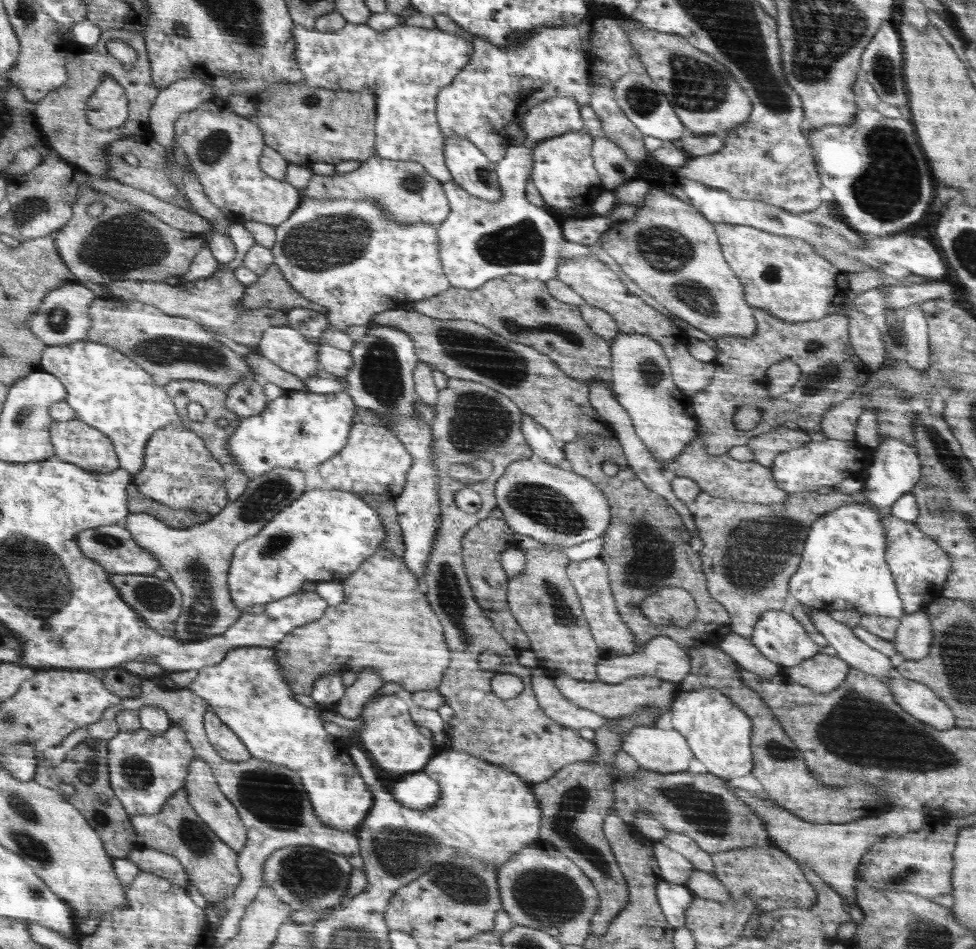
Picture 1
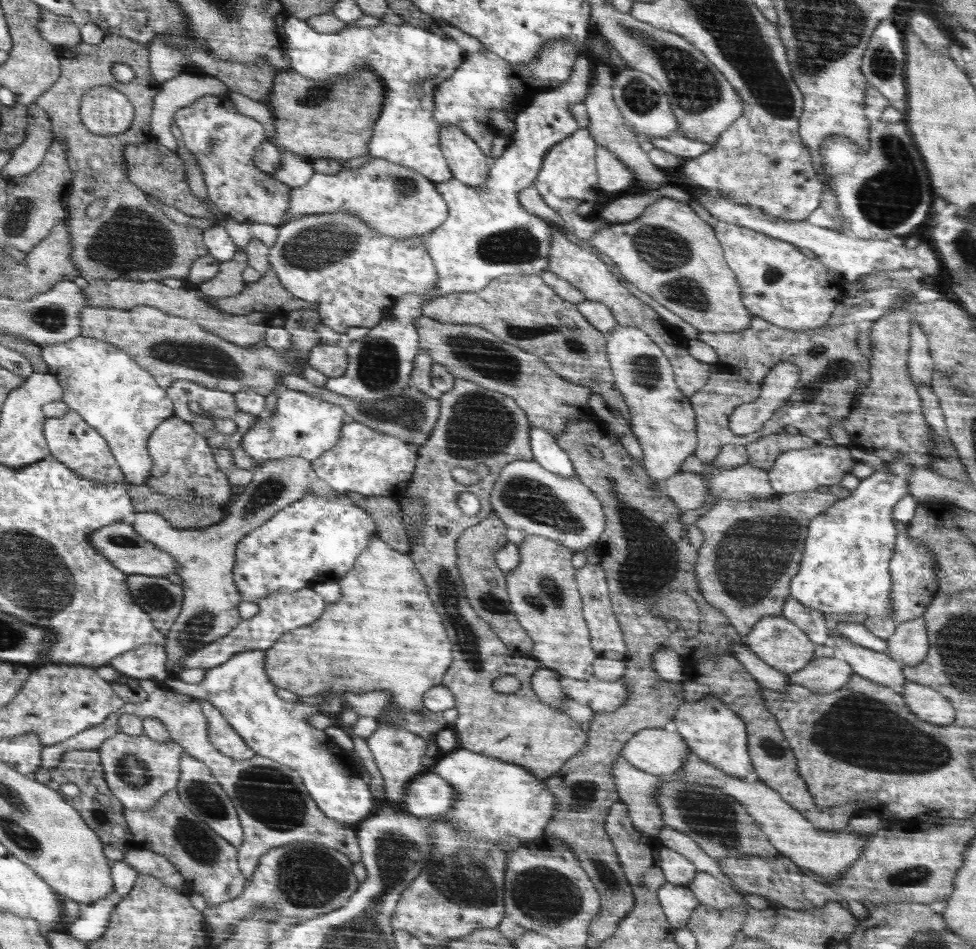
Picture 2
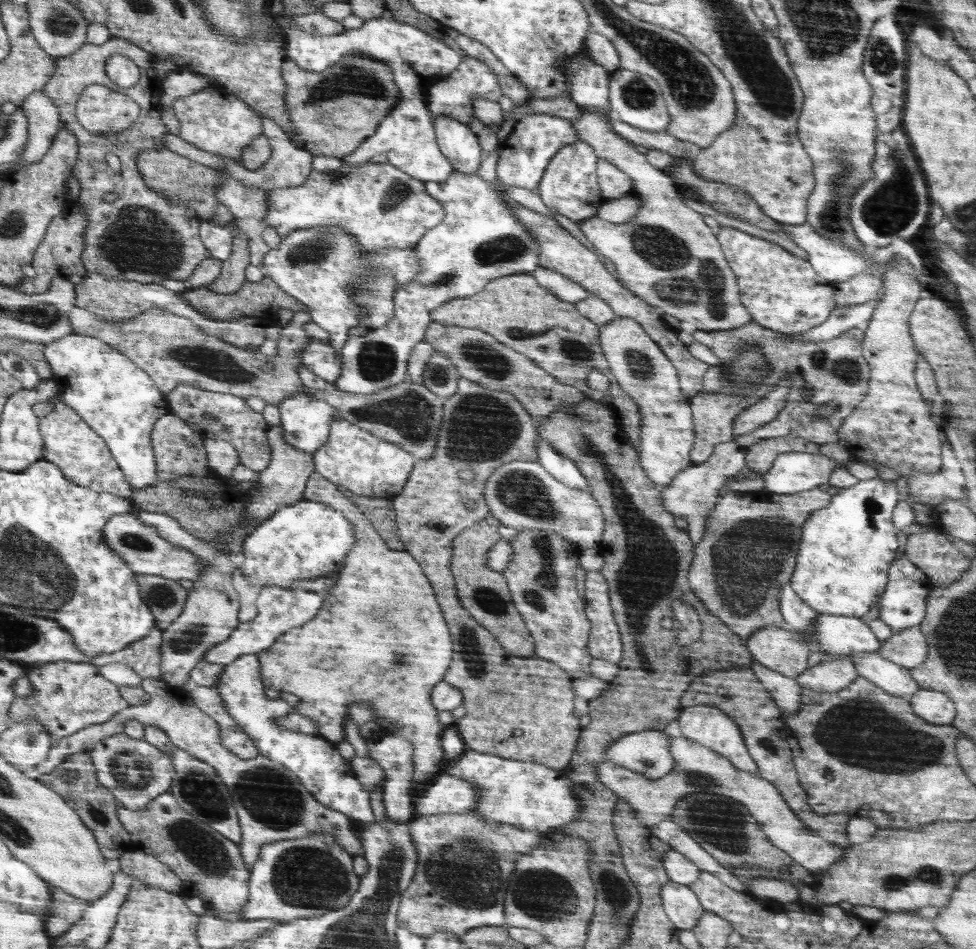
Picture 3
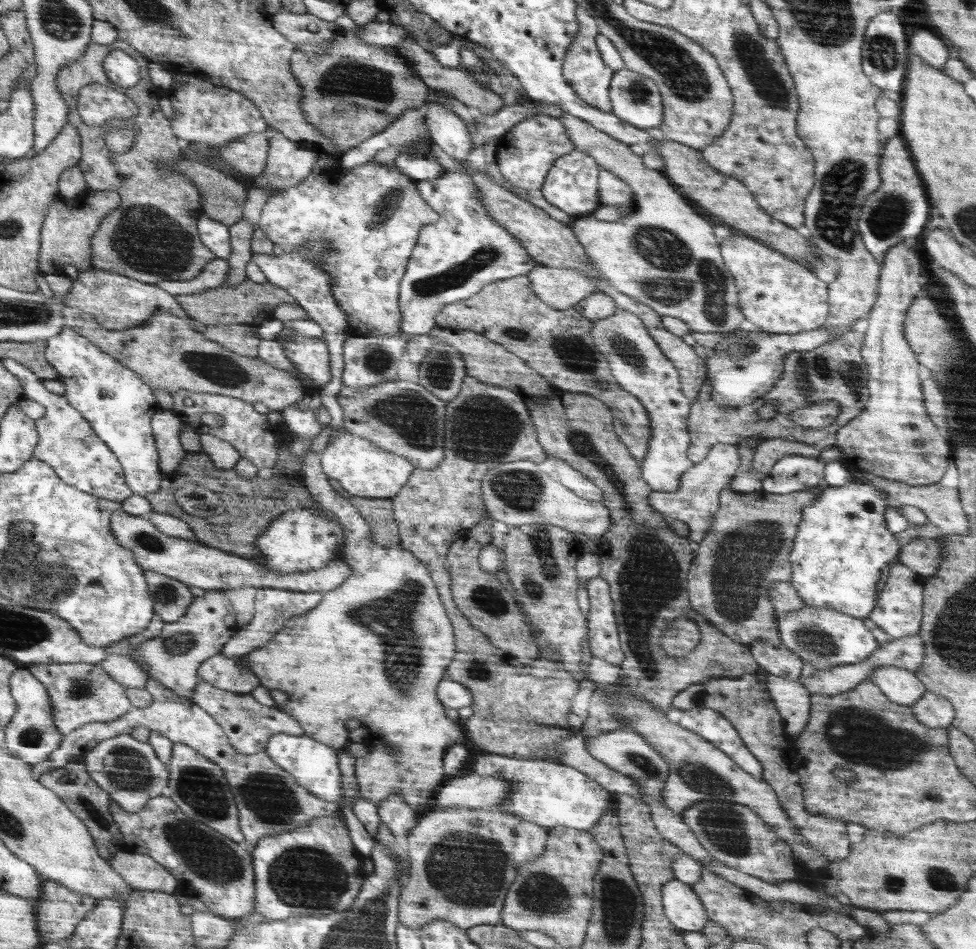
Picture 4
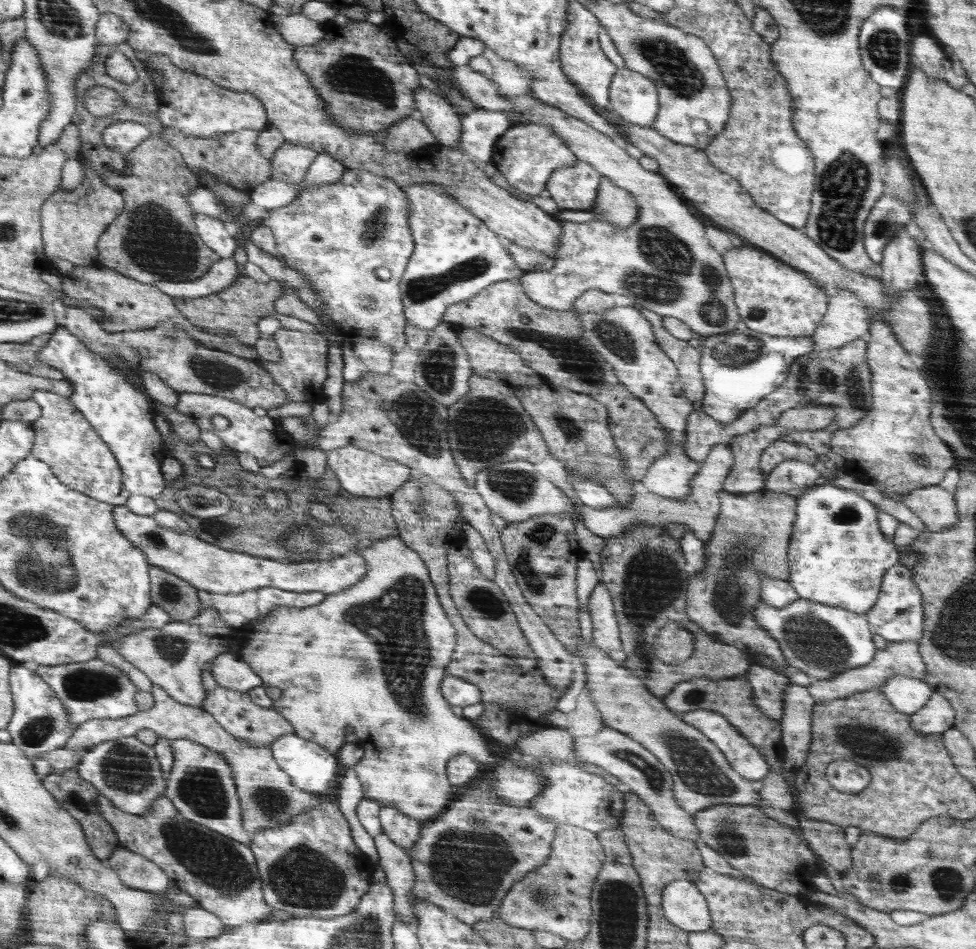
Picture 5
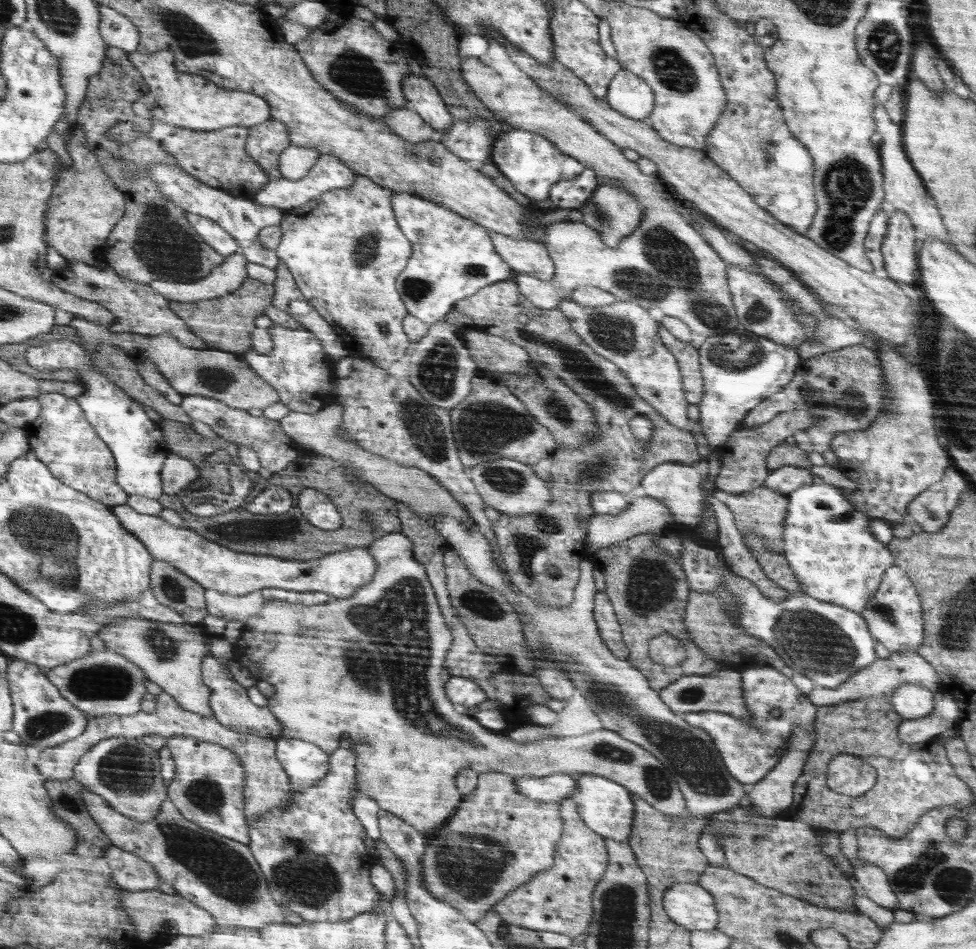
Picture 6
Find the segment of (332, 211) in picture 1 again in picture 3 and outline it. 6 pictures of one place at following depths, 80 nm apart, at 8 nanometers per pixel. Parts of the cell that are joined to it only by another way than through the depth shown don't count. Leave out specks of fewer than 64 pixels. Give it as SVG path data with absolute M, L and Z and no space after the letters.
M310 227L296 229L286 234L276 248L271 248L263 258L265 276L288 295L308 306L311 320L330 334L328 343L341 354L349 340L350 328L359 326L364 312L356 306L352 295L362 278L360 275L370 267L380 273L396 276L398 288L412 283L416 271L420 271L420 259L416 248L380 249L375 253L361 253L361 244L340 227Z

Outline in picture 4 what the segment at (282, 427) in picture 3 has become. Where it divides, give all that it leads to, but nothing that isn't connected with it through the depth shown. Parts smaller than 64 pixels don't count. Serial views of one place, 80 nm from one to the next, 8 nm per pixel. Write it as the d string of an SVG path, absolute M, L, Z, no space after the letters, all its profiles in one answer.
M292 404L281 412L283 414L283 425L290 430L290 435L304 440L312 440L312 442L323 432L325 428L318 423L314 410L300 410L300 406Z

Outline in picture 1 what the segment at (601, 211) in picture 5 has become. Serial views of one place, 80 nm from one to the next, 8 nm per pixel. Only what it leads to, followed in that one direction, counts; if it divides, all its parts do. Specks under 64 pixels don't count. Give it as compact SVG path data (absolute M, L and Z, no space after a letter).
M593 135L591 155L603 186L608 191L639 176L637 164L604 135Z

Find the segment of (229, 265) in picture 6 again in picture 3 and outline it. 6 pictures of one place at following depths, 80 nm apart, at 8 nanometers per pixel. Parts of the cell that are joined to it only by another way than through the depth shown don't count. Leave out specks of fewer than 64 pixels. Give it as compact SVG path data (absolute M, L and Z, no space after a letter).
M210 256L199 266L199 268L196 268L191 278L187 280L172 280L172 278L168 278L168 280L164 280L161 283L161 286L166 287L167 290L173 290L180 294L184 294L186 291L210 286L210 284L220 276L222 264L223 261Z

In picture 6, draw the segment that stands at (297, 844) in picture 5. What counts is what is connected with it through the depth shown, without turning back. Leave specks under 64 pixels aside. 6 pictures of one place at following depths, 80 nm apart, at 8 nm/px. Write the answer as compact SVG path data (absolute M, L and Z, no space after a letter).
M340 748L330 754L330 771L315 786L290 788L286 807L282 811L260 815L258 821L249 826L248 846L255 855L263 876L271 890L271 897L289 912L296 912L304 921L338 922L347 921L377 907L380 894L370 883L370 869L374 866L373 856L368 856L362 836L366 835L350 806L358 784L354 780L354 748Z

